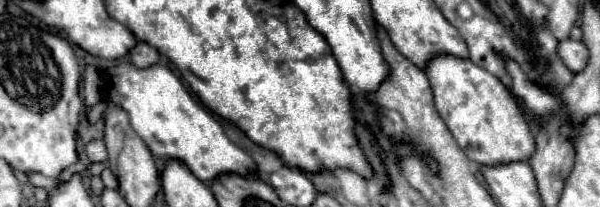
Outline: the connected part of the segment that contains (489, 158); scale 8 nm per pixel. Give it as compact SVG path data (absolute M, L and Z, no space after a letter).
M435 56L427 64L425 74L431 82L439 116L471 162L477 166L499 166L505 162L529 160L535 146L533 130L499 78L471 60L457 56Z

